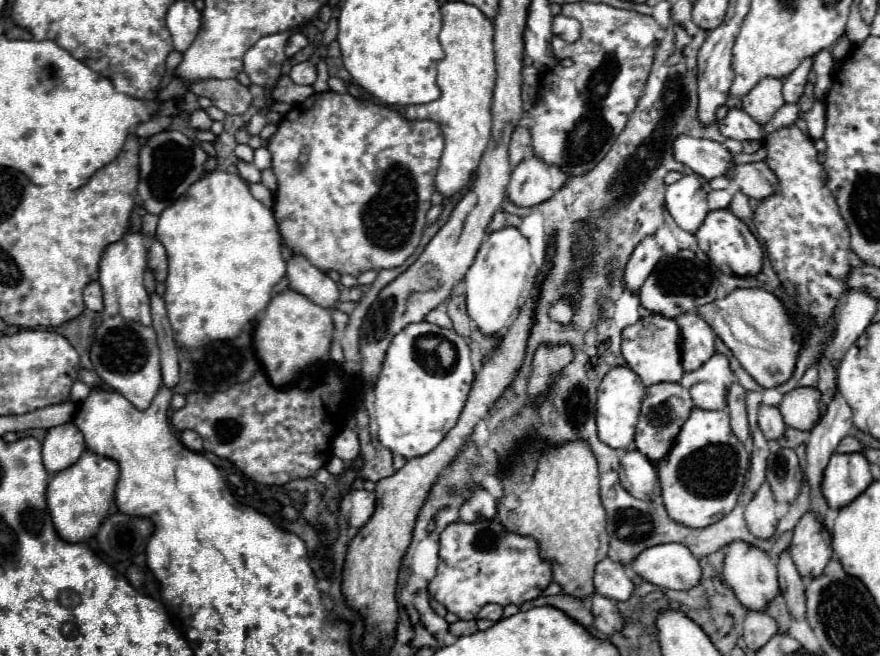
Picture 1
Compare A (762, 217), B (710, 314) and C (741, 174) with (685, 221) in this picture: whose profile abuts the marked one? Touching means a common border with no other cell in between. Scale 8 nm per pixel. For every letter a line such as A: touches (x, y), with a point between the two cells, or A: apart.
A: apart
B: apart
C: apart

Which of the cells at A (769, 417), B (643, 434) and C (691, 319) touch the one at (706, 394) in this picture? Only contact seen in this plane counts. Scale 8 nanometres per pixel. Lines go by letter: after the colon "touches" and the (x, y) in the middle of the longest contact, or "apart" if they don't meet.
A: apart
B: touches (690, 395)
C: touches (702, 364)

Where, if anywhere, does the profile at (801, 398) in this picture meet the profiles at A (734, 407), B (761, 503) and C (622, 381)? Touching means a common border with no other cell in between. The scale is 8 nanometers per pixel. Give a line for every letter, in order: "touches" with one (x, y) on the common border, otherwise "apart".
A: apart
B: apart
C: apart

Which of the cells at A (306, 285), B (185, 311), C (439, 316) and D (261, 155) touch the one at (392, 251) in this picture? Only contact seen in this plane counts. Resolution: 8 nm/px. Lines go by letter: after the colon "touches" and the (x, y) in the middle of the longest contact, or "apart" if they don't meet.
A: touches (310, 261)
B: touches (277, 224)
C: apart
D: touches (270, 155)

